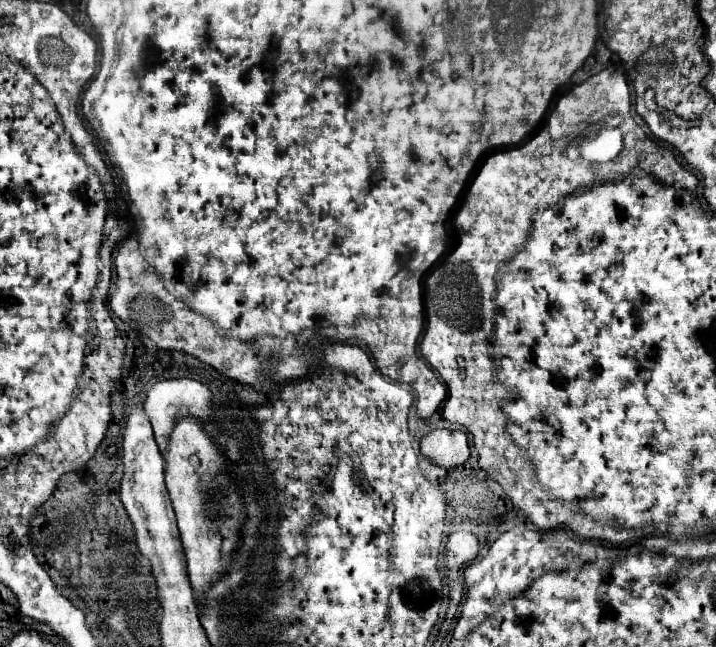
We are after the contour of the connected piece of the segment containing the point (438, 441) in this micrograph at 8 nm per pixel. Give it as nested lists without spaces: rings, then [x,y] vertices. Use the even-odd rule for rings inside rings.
[[[436,428],[420,440],[420,452],[440,466],[460,466],[468,460],[468,438],[462,430]]]

